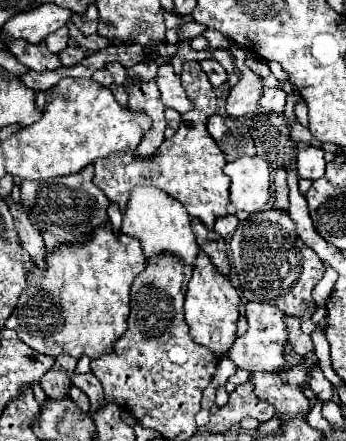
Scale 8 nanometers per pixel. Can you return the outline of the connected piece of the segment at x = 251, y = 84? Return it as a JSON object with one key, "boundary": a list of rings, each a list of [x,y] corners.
{"boundary":[[[233,45],[230,51],[242,76],[239,83],[231,89],[231,95],[227,97],[225,111],[229,117],[245,117],[259,107],[259,99],[265,91],[265,85],[263,85],[261,77],[257,77],[246,66],[247,49],[245,47]]]}

